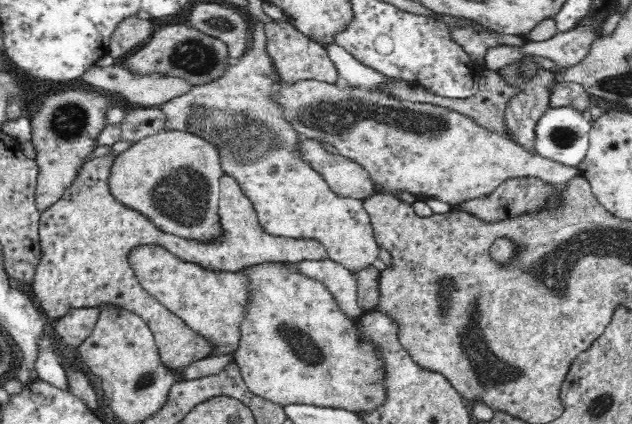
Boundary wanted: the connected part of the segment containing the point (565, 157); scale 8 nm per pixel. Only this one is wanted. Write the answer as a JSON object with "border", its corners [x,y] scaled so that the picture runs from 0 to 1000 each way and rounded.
{"border":[[[867,252],[848,290],[847,333],[840,340],[842,358],[872,382],[896,394],[911,394],[927,366],[935,297],[937,288],[932,288],[921,267],[910,262],[905,252]]]}

